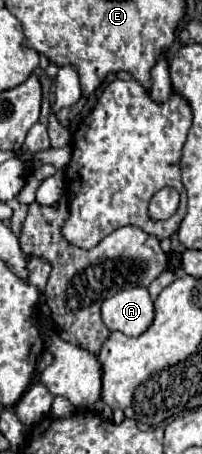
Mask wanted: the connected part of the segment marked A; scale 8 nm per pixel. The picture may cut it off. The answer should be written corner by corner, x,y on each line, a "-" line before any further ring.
132,287
132,289
124,289
120,293
116,293
114,297
106,299
102,303
102,321
110,331
120,331
128,337
138,337
140,333
144,333
150,323
154,319
154,301
148,295
146,287

